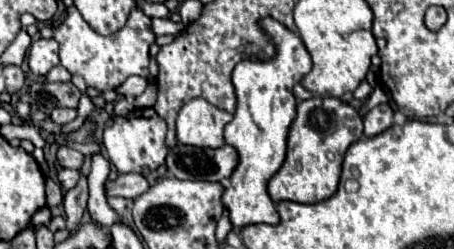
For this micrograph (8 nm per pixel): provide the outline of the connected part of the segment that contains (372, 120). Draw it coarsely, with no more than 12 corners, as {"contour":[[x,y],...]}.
{"contour":[[379,104],[363,118],[365,136],[377,136],[393,124],[389,104]]}

